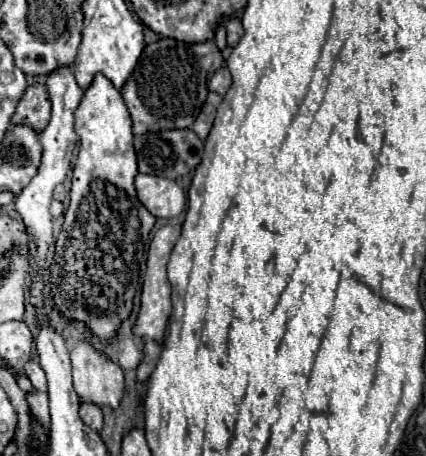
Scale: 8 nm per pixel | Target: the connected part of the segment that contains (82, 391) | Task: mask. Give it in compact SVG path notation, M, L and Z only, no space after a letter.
M80 341L70 351L74 391L80 401L92 399L92 403L108 405L116 409L124 393L124 373L120 365L110 361L92 343Z

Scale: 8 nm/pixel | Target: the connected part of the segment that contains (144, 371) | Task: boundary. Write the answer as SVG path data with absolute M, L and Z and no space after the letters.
M146 341L144 343L144 359L142 363L138 365L138 381L148 381L150 379L150 373L154 371L156 363L160 359L160 345L154 343L154 341Z

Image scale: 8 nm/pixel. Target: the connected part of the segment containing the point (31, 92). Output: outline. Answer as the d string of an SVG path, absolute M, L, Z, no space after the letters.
M30 85L16 107L12 125L28 125L36 133L42 133L48 121L50 121L50 103L48 95L44 95L44 85Z

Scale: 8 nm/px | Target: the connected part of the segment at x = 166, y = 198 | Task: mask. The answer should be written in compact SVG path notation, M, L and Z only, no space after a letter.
M136 175L136 191L140 203L154 215L154 217L176 217L186 207L186 194L182 187L164 177L156 175Z

